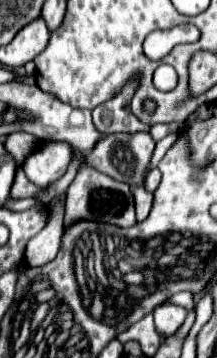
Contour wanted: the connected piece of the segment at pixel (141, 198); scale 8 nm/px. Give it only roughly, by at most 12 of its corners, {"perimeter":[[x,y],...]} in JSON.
{"perimeter":[[145,185],[135,187],[137,221],[149,217],[153,205],[153,193]]}

